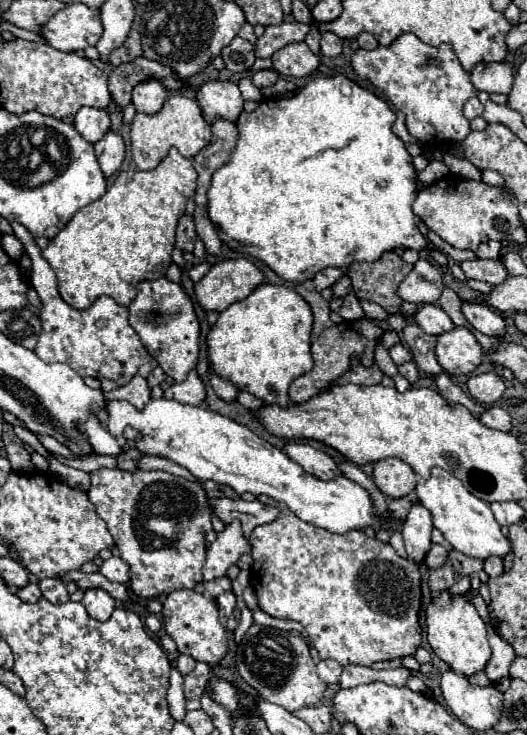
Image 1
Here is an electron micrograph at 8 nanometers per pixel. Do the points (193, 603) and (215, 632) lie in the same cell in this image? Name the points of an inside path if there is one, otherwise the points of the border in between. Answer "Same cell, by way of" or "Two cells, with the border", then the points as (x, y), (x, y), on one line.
Same cell, by way of (205, 615)

